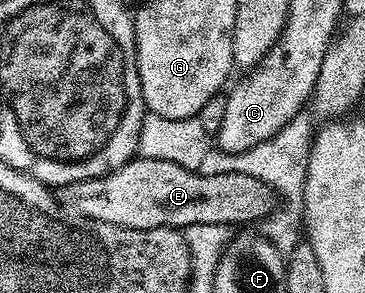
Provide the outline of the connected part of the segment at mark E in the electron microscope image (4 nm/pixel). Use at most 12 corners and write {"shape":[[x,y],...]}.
{"shape":[[139,155],[61,185],[73,214],[127,229],[262,220],[254,175]]}

